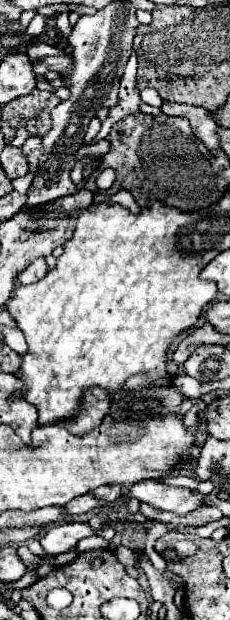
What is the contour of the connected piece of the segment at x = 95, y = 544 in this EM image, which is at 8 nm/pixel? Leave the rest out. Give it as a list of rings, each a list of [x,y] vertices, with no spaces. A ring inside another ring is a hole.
[[[91,535],[91,537],[85,537],[85,539],[81,539],[81,541],[77,543],[75,553],[77,553],[77,555],[81,555],[81,553],[85,553],[85,551],[107,549],[107,547],[109,547],[109,543],[107,543],[105,539],[101,539],[101,537],[97,537],[97,535]]]

